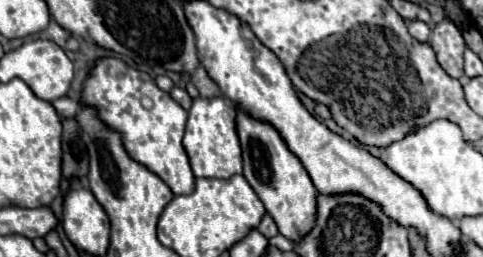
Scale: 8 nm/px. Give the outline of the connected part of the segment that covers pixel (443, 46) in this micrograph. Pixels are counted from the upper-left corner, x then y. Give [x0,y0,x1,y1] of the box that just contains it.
[429,18,465,78]

